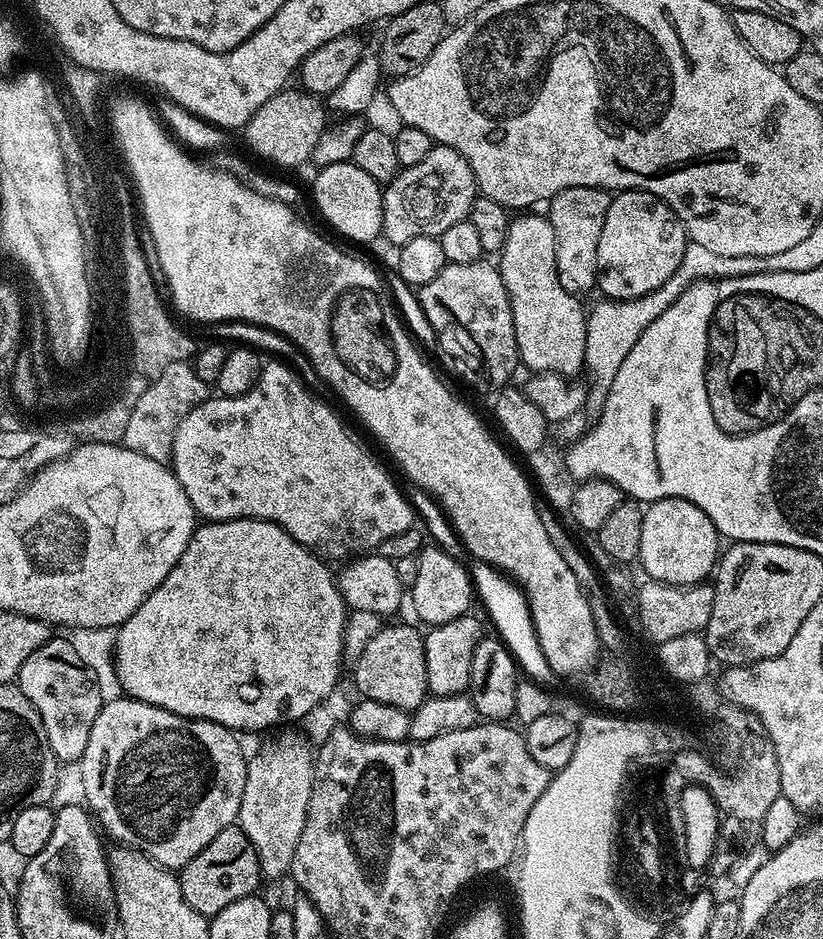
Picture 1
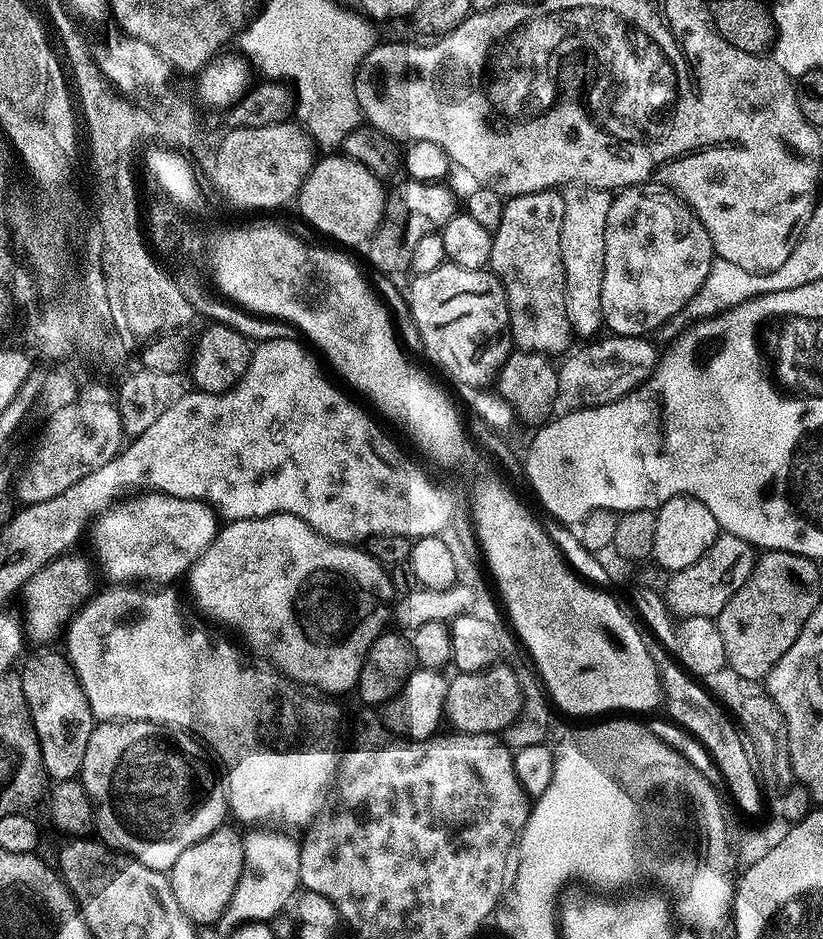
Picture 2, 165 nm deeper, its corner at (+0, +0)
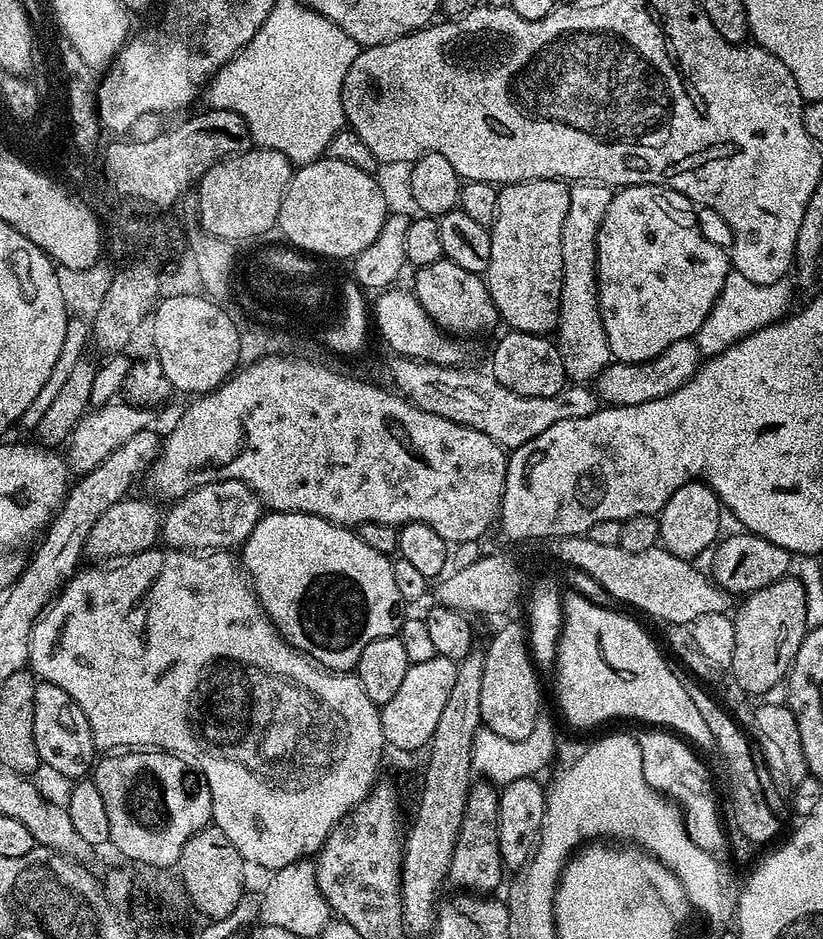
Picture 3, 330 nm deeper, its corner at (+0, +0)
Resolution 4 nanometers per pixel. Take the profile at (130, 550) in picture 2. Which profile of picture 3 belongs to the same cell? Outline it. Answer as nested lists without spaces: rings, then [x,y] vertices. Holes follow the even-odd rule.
[[[218,480],[214,484],[203,484],[200,488],[195,488],[193,492],[188,492],[186,495],[180,497],[179,500],[175,501],[171,505],[172,508],[169,512],[165,511],[162,516],[162,540],[168,544],[167,547],[172,550],[228,550],[231,549],[231,544],[236,544],[236,546],[243,545],[244,539],[247,538],[254,526],[260,521],[262,515],[262,505],[256,496],[253,495],[252,491],[244,484],[238,482],[237,480]]]

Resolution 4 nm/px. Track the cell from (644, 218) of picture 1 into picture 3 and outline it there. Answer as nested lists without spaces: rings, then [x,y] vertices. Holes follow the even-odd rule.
[[[661,184],[624,186],[613,195],[598,234],[596,278],[608,348],[617,361],[637,364],[660,356],[666,346],[695,337],[710,314],[728,277],[730,256],[704,237],[695,211],[692,201]]]

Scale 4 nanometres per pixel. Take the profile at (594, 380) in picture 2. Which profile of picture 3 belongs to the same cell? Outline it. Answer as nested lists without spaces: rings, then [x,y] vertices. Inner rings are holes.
[[[695,339],[679,340],[666,346],[666,350],[662,350],[662,354],[652,360],[643,360],[637,364],[609,363],[596,377],[594,391],[608,406],[622,404],[634,406],[642,402],[654,402],[658,398],[669,396],[674,390],[681,388],[687,380],[691,380],[701,363],[702,353],[697,348]]]

